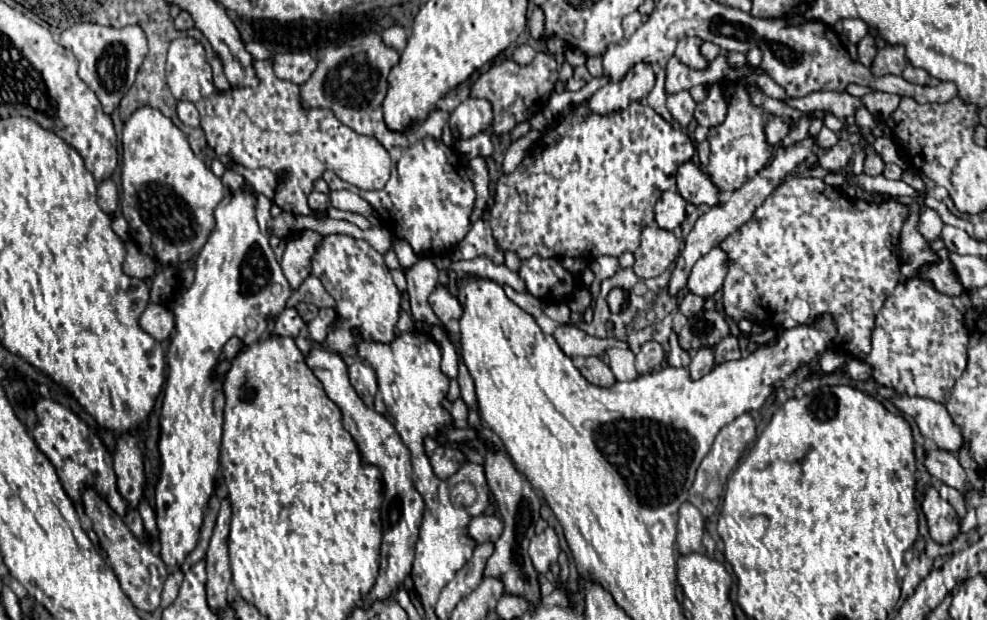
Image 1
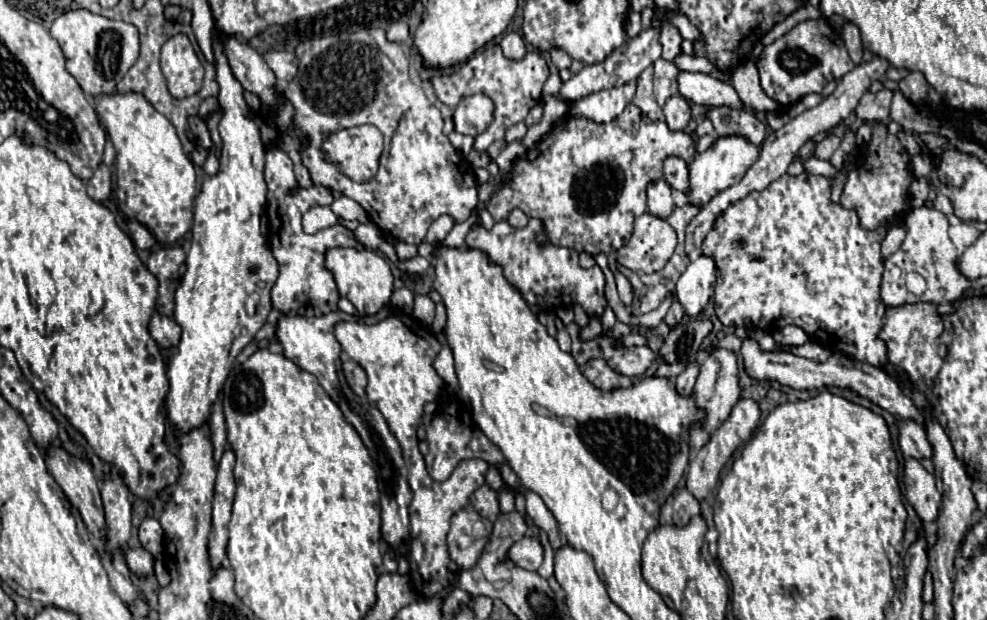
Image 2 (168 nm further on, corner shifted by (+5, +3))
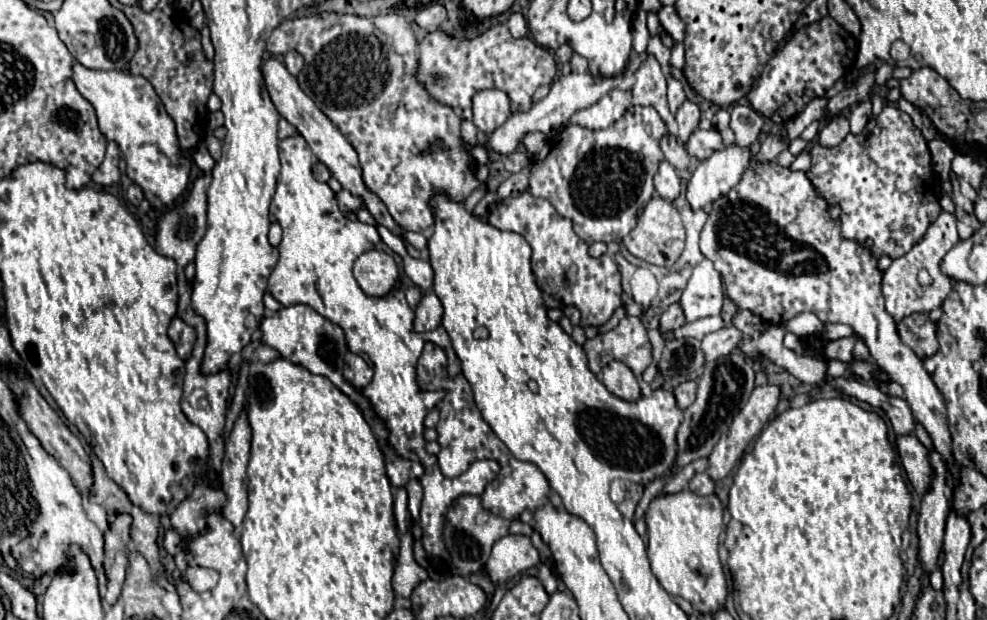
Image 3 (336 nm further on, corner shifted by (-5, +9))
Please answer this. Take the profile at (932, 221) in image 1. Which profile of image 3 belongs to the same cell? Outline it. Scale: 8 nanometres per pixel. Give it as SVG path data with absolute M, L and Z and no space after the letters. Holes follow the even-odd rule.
M930 140L928 142L930 154L932 154L932 162L934 162L934 170L940 174L940 178L946 182L948 180L948 172L950 172L950 162L954 158L954 150L948 142L944 140Z

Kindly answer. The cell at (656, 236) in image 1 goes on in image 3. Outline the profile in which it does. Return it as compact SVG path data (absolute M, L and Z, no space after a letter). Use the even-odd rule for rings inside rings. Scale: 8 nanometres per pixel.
M654 196L646 204L642 216L638 218L638 226L622 240L622 243L628 252L634 254L636 258L650 262L650 264L656 264L656 266L670 268L684 250L684 226L682 226L682 220L680 220L676 206L670 200Z

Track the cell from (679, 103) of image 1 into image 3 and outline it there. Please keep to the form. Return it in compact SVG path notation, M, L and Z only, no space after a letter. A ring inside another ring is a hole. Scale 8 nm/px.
M686 100L676 112L676 122L678 122L678 140L686 142L688 136L698 128L698 122L700 122L698 104Z

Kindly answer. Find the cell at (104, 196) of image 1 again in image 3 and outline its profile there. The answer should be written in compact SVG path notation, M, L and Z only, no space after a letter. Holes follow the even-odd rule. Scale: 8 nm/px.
M108 142L106 148L106 158L102 162L102 166L92 174L92 180L100 186L114 186L120 180L120 168L118 168L118 160L120 160L120 150L114 142Z

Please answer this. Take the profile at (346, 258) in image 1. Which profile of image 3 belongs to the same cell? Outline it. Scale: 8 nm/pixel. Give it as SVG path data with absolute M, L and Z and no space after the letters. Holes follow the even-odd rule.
M368 250L354 262L354 278L366 296L382 298L398 280L398 266L390 254L382 250Z

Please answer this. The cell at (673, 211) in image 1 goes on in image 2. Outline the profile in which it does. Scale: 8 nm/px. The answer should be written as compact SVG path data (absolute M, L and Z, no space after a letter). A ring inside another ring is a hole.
M664 178L654 180L648 184L648 212L658 216L658 218L668 218L670 212L674 210L674 198L672 198L672 188L666 184Z

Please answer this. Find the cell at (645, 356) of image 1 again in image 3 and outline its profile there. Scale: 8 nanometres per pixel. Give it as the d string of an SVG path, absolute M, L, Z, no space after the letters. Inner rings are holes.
M626 316L616 328L586 340L586 356L594 374L598 374L598 360L600 368L610 360L620 360L634 372L634 376L642 376L652 364L652 346L642 320Z

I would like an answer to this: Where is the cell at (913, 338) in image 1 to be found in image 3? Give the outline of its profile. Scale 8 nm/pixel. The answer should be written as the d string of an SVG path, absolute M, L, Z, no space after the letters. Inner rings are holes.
M914 312L900 320L898 334L904 344L908 344L918 358L930 358L940 350L938 344L938 322L930 320L928 312Z

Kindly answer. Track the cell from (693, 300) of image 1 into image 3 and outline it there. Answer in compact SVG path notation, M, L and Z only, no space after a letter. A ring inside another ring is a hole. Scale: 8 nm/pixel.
M672 304L660 318L660 330L674 330L680 328L686 322L682 306L680 304Z

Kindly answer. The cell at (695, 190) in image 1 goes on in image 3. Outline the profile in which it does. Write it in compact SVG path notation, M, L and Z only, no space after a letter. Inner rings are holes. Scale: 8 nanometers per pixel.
M664 136L660 140L660 148L664 152L664 158L676 168L676 170L688 170L690 156L686 148L676 140L676 136Z

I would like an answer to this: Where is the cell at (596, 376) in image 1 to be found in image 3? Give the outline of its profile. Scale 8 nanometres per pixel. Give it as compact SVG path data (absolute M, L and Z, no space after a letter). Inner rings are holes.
M612 360L602 368L602 384L622 400L636 400L640 396L640 386L632 370L618 360Z

